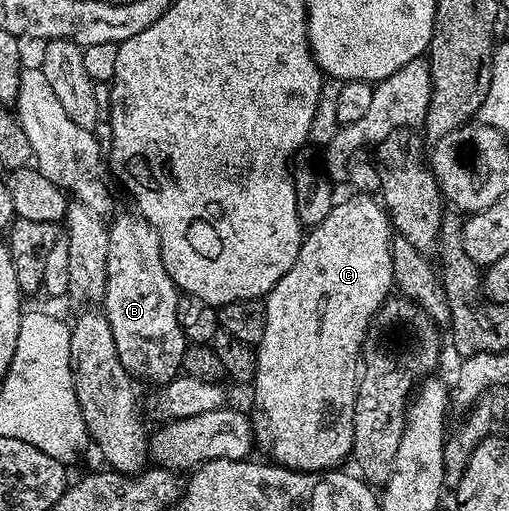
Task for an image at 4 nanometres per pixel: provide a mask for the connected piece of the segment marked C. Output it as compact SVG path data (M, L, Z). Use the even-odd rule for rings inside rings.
M354 193L354 198L345 198L334 201L327 220L318 226L312 227L302 237L299 256L295 264L275 284L275 288L264 299L267 312L267 332L263 332L263 340L256 347L257 371L252 380L253 406L257 415L252 415L253 433L258 447L261 446L270 454L278 466L285 466L288 470L303 470L306 472L324 472L342 465L344 458L348 459L353 452L353 421L355 420L355 400L357 399L357 384L359 381L359 363L361 352L365 345L365 333L369 331L371 319L377 315L379 308L384 306L386 298L390 297L394 289L393 265L391 264L391 246L395 231L389 221L389 213L376 197L366 193Z

